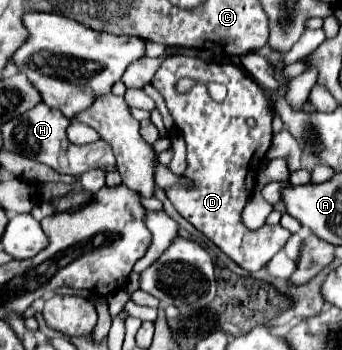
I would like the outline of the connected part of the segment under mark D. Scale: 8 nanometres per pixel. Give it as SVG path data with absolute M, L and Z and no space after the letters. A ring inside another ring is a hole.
M185 55L167 57L151 83L165 97L167 109L175 119L175 127L185 137L189 163L185 175L195 187L167 189L165 193L169 201L195 229L207 235L237 265L247 271L259 271L291 237L291 233L281 225L263 225L259 231L249 231L239 219L241 209L253 191L261 161L271 145L273 109L269 99L251 77L245 77L245 71L239 67L229 63L207 63ZM185 77L193 79L195 85L187 93L179 93L177 83ZM209 83L223 83L227 87L227 97L221 103L211 99L207 89ZM247 117L253 117L257 127L249 129L245 125Z

